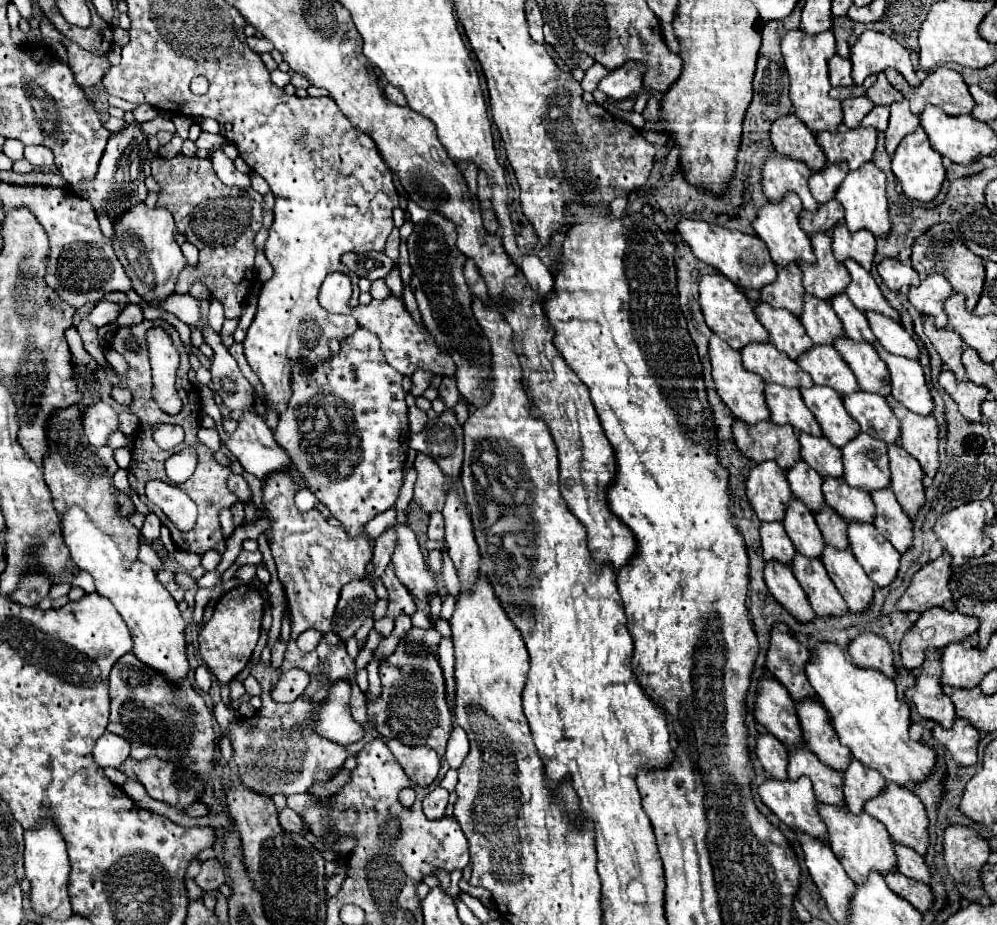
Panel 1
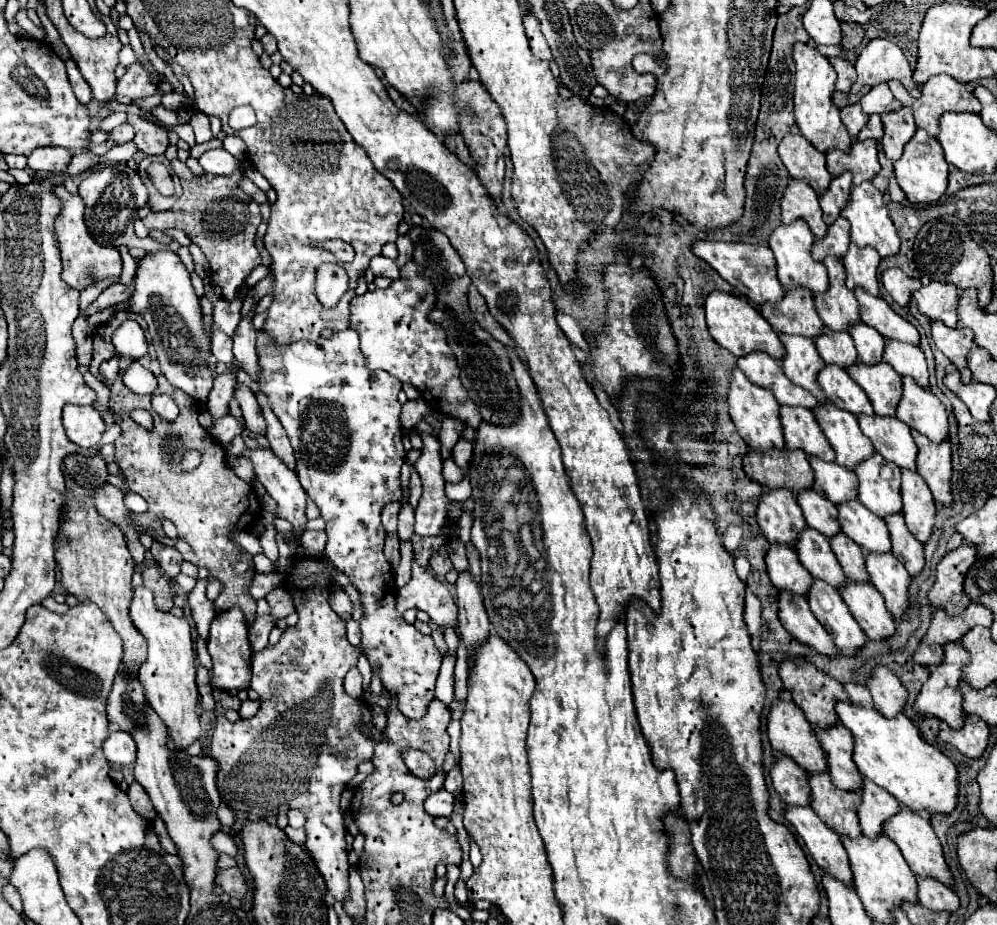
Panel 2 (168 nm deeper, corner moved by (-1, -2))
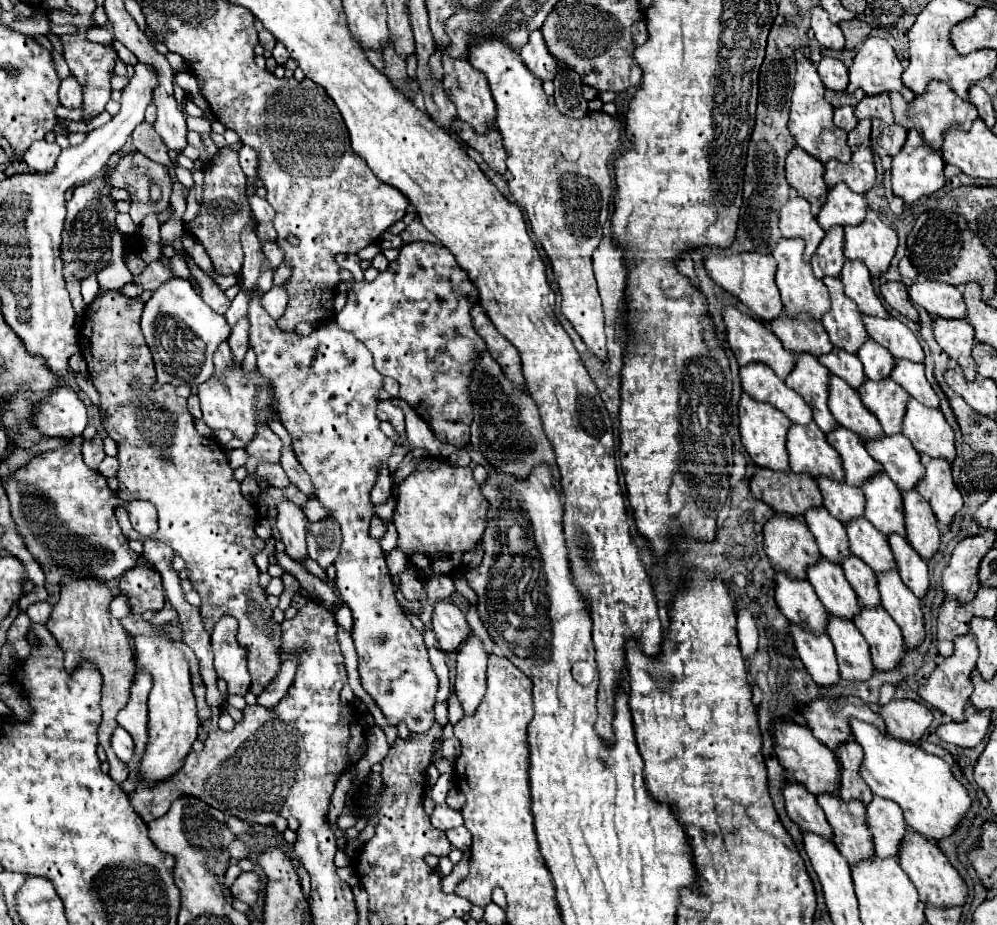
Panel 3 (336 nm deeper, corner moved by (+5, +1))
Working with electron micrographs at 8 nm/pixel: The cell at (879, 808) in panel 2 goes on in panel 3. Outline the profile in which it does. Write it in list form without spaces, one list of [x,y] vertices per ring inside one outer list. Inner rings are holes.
[[[872,798],[866,806],[866,822],[874,834],[874,848],[878,858],[896,858],[902,838],[906,836],[906,824],[902,808],[884,798]]]

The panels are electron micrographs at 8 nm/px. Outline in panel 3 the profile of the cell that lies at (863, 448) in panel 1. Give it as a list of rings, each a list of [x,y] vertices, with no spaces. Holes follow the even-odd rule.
[[[886,472],[876,474],[862,486],[862,490],[866,494],[864,516],[872,522],[872,526],[884,536],[888,534],[906,536],[902,494],[888,478],[888,474]]]

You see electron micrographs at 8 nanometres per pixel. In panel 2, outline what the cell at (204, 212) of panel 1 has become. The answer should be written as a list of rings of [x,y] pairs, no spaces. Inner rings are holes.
[[[180,159],[172,161],[172,169],[182,181],[184,193],[176,205],[168,211],[148,213],[142,221],[148,229],[182,229],[192,243],[196,243],[210,263],[210,281],[220,287],[226,301],[234,301],[242,285],[246,283],[250,271],[260,265],[260,255],[254,247],[254,235],[262,221],[260,205],[252,201],[244,191],[240,191],[238,181],[244,177],[242,171],[236,171],[228,177],[222,175],[192,175],[186,163]]]

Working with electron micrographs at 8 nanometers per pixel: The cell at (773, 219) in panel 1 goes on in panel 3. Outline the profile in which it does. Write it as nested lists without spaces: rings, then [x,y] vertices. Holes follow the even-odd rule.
[[[782,238],[778,242],[778,246],[774,248],[772,256],[776,258],[778,262],[778,272],[776,272],[776,284],[780,288],[780,294],[782,294],[782,302],[784,302],[784,310],[786,310],[786,316],[788,318],[798,318],[802,314],[810,314],[812,320],[820,322],[822,320],[822,314],[826,314],[830,310],[830,296],[828,296],[828,290],[824,286],[822,280],[818,280],[814,274],[812,274],[812,268],[810,264],[806,264],[802,260],[802,254],[804,254],[804,242],[800,238],[792,238],[792,240],[786,240]]]

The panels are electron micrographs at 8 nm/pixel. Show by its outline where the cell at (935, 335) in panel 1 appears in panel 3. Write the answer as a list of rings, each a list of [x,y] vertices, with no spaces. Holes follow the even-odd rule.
[[[938,318],[934,320],[934,336],[942,350],[962,366],[966,380],[972,382],[976,378],[976,362],[970,356],[974,346],[974,328],[970,326],[970,322],[966,322],[964,318],[962,320]]]

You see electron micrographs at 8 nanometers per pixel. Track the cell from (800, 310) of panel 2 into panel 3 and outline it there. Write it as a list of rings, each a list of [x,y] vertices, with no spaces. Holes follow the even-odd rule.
[[[810,318],[800,320],[774,320],[770,322],[774,334],[782,340],[784,348],[792,354],[814,354],[816,358],[822,354],[828,354],[832,350],[832,344],[828,340],[828,334],[820,322],[814,322]]]

